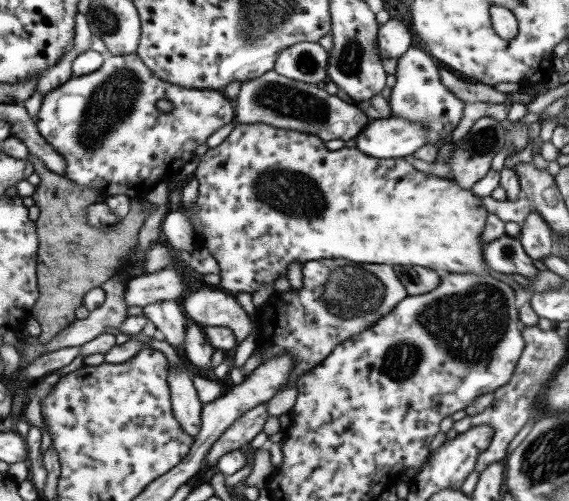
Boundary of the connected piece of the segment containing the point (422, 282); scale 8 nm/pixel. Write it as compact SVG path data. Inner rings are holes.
M396 265L397 274L409 289L410 296L424 295L443 283L443 272L421 265Z

